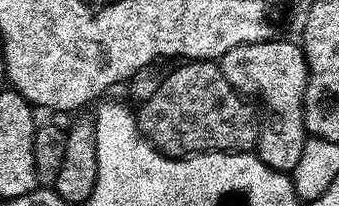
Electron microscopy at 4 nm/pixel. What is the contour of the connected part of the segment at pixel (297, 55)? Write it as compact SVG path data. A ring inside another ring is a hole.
M270 41L249 43L235 46L221 58L221 68L225 79L238 93L263 101L265 108L271 112L271 122L262 126L257 152L259 158L277 171L290 173L301 159L303 143L309 134L303 126L303 96L307 86L307 61L302 48L291 41Z

